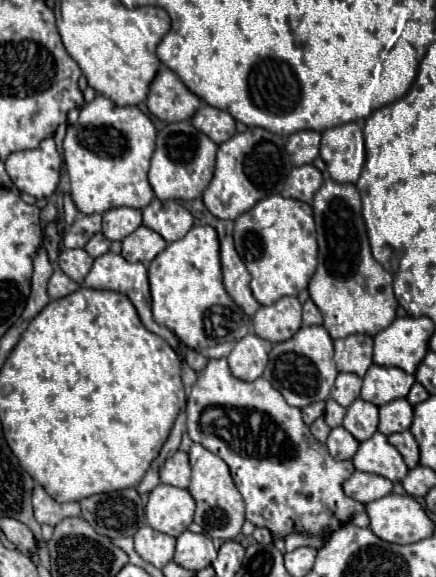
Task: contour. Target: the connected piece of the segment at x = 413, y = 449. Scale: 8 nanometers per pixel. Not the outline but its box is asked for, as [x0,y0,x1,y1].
[389,431,419,469]

